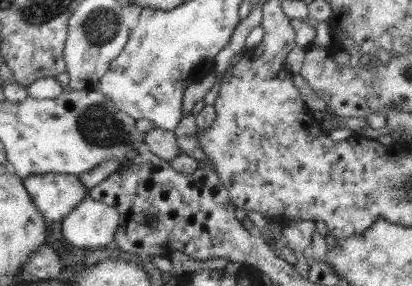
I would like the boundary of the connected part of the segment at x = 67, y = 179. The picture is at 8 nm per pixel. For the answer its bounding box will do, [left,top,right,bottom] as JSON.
[22,173,90,222]

